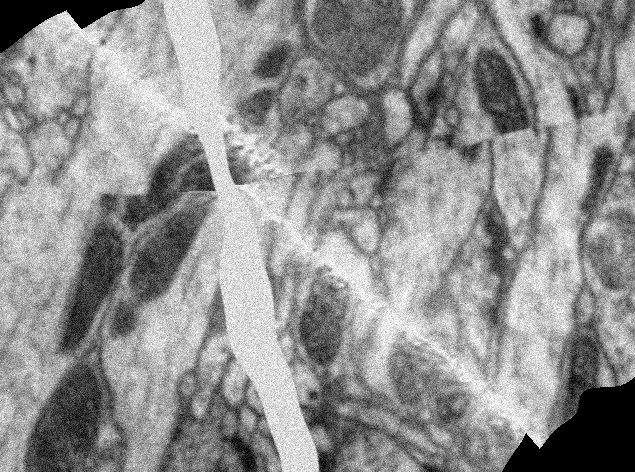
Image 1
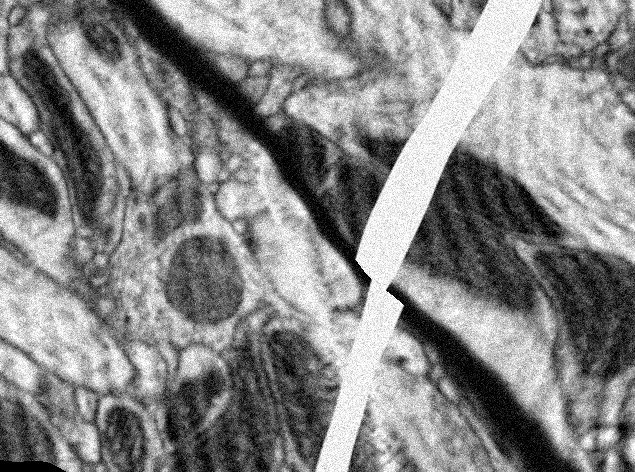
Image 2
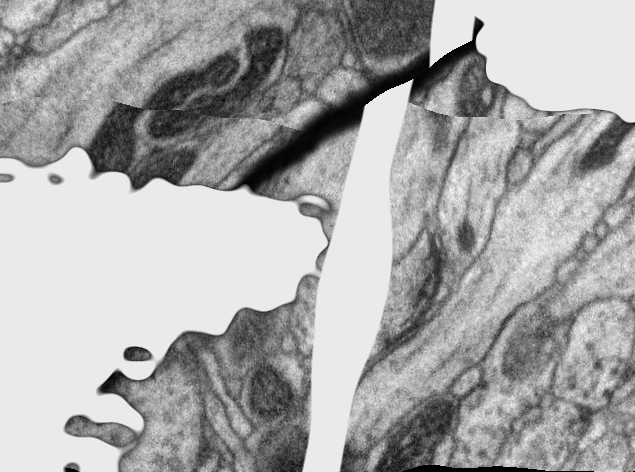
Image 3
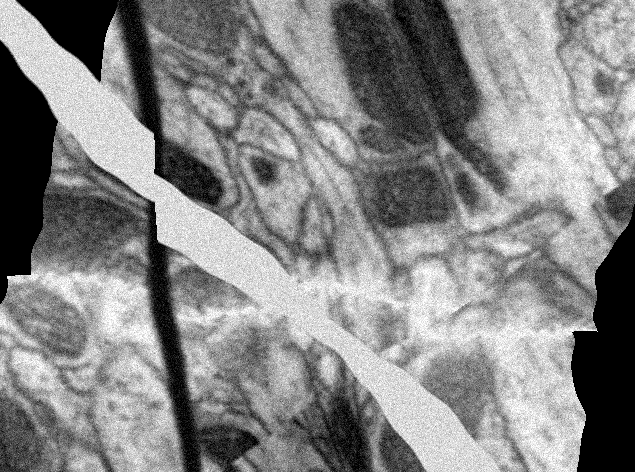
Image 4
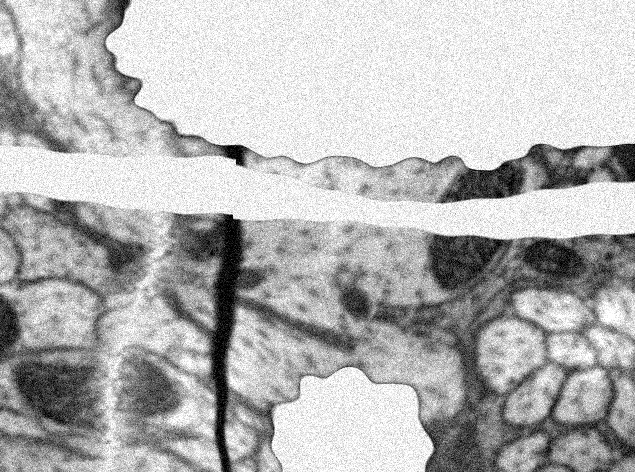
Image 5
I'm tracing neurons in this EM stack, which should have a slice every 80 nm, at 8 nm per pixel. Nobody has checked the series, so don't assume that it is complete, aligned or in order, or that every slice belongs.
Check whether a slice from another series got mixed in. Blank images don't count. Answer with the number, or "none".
5

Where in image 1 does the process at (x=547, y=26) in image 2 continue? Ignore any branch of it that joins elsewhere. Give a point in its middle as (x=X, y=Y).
(x=49, y=147)

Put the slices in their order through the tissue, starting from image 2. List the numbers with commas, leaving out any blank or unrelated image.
2, 4, 3, 1

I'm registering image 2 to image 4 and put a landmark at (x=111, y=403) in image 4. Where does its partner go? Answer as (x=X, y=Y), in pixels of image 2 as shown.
(x=72, y=363)

